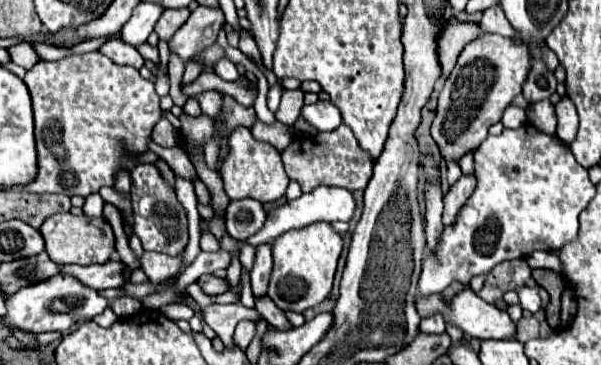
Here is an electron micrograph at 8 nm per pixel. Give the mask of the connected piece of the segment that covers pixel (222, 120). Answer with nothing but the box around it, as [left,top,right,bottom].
[214,96,256,172]

